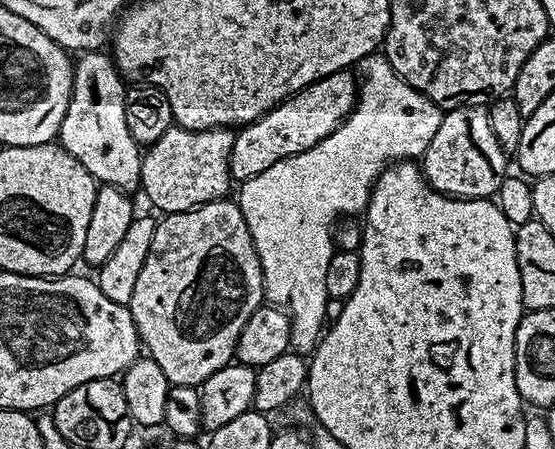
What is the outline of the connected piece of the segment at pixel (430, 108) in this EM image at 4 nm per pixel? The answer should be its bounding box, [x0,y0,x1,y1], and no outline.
[235,52,443,355]

